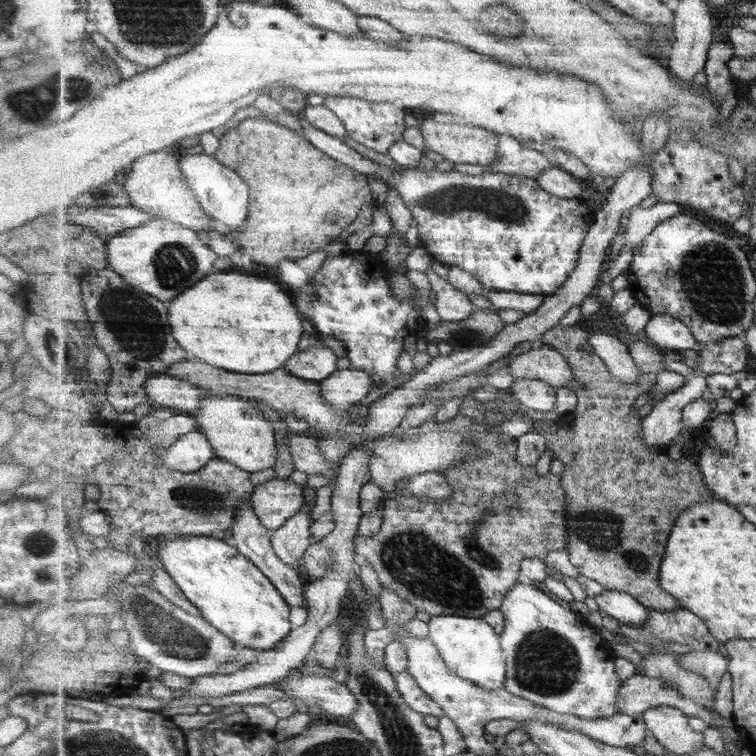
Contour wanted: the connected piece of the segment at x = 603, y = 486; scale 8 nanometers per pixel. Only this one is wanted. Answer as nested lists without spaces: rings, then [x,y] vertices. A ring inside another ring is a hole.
[[[557,325],[548,330],[542,338],[544,344],[554,346],[572,365],[575,378],[582,384],[577,390],[577,422],[573,428],[559,426],[555,418],[553,425],[542,421],[539,434],[545,437],[546,445],[552,450],[554,458],[562,460],[565,469],[560,474],[568,499],[568,550],[575,559],[581,575],[597,580],[605,589],[625,592],[649,609],[661,612],[681,610],[681,602],[667,590],[661,588],[660,566],[664,559],[666,544],[679,515],[695,503],[711,502],[714,492],[705,482],[704,473],[699,466],[684,457],[677,460],[657,454],[657,446],[647,446],[640,436],[641,411],[633,412],[637,398],[653,391],[658,373],[642,373],[638,382],[627,385],[620,377],[613,376],[608,365],[595,352],[587,339],[587,332],[574,325]]]

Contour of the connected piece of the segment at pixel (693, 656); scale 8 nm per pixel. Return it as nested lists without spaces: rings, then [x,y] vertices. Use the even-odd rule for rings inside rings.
[[[693,651],[681,656],[681,665],[689,671],[704,676],[711,684],[719,684],[729,670],[730,660],[721,652]]]

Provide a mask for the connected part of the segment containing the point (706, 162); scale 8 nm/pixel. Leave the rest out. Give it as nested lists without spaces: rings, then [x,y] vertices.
[[[673,131],[665,150],[659,150],[650,160],[653,175],[653,192],[658,202],[676,202],[693,212],[703,212],[705,216],[733,224],[737,222],[745,209],[743,187],[735,184],[729,162],[721,152],[707,148],[691,132]]]

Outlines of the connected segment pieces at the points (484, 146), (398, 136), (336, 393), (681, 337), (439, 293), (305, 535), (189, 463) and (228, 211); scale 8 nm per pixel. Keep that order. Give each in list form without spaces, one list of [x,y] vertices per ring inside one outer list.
[[[433,118],[420,119],[418,125],[424,138],[427,149],[441,155],[445,160],[456,164],[476,164],[487,167],[493,164],[493,160],[498,157],[499,138],[494,133],[486,129],[459,125],[443,124]]]
[[[329,96],[324,99],[323,105],[337,114],[353,141],[379,154],[388,154],[393,144],[404,140],[404,133],[407,130],[405,124],[407,112],[392,103],[369,103],[368,100],[357,97]]]
[[[337,369],[329,378],[322,380],[323,398],[335,410],[349,410],[352,404],[361,402],[369,394],[374,380],[364,370]]]
[[[657,314],[644,328],[644,336],[661,348],[673,351],[698,349],[701,345],[692,330],[669,314]]]
[[[429,267],[425,273],[432,288],[436,291],[434,306],[442,321],[467,320],[475,311],[479,310],[467,293],[455,288],[449,280],[441,278],[433,268]]]
[[[306,499],[304,507],[283,527],[277,529],[272,538],[272,545],[277,556],[291,568],[294,568],[306,585],[314,580],[305,570],[301,561],[308,548],[315,542],[310,529],[312,519],[309,512],[311,512],[311,508],[312,506],[308,506]]]
[[[201,431],[188,432],[169,448],[159,448],[158,455],[169,468],[181,472],[200,471],[217,458],[208,436]]]
[[[201,153],[193,156],[182,154],[180,159],[180,168],[187,177],[189,187],[195,192],[201,206],[207,214],[221,223],[227,224],[231,230],[241,228],[247,218],[249,218],[249,184],[231,168],[221,164],[215,156],[207,156]]]

